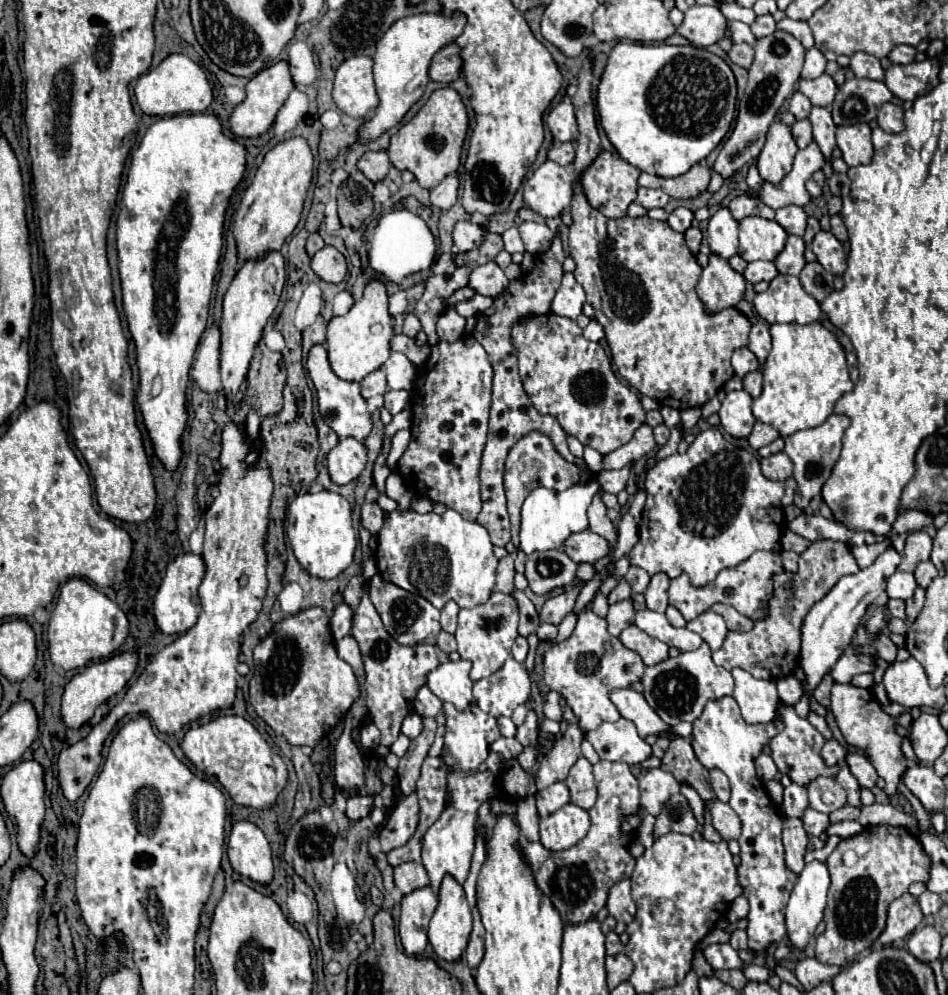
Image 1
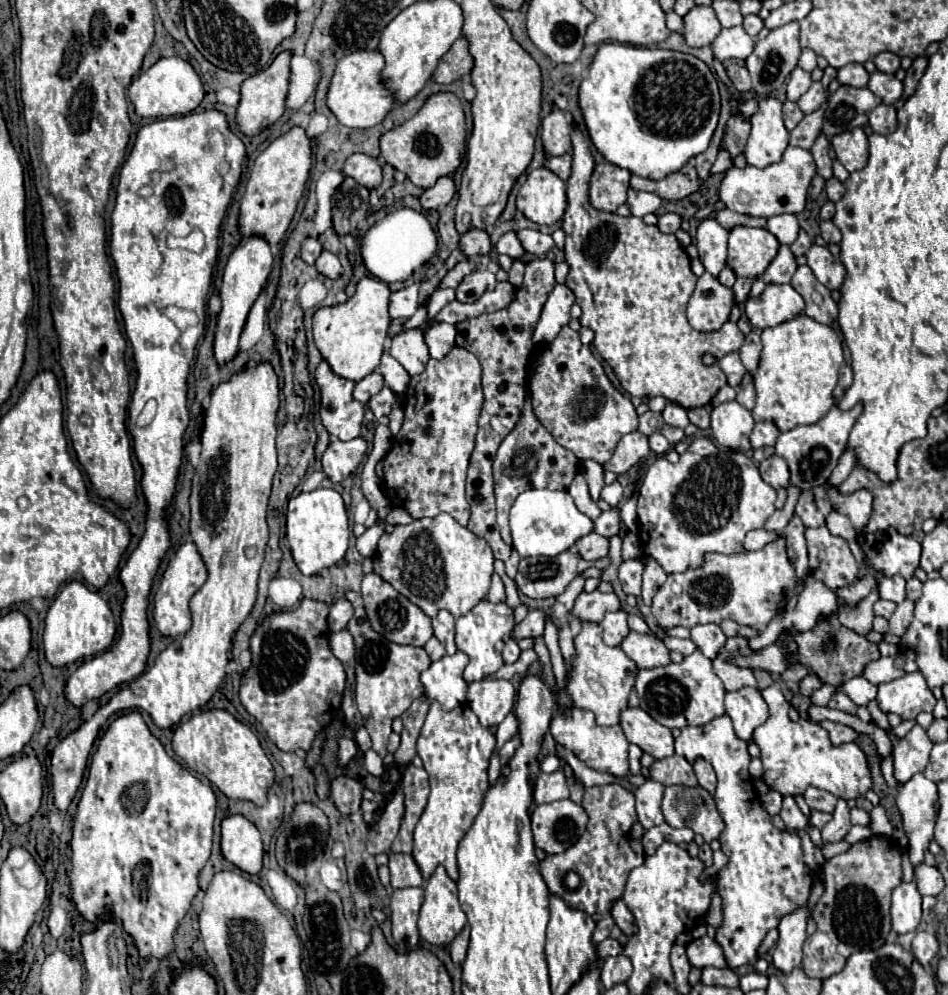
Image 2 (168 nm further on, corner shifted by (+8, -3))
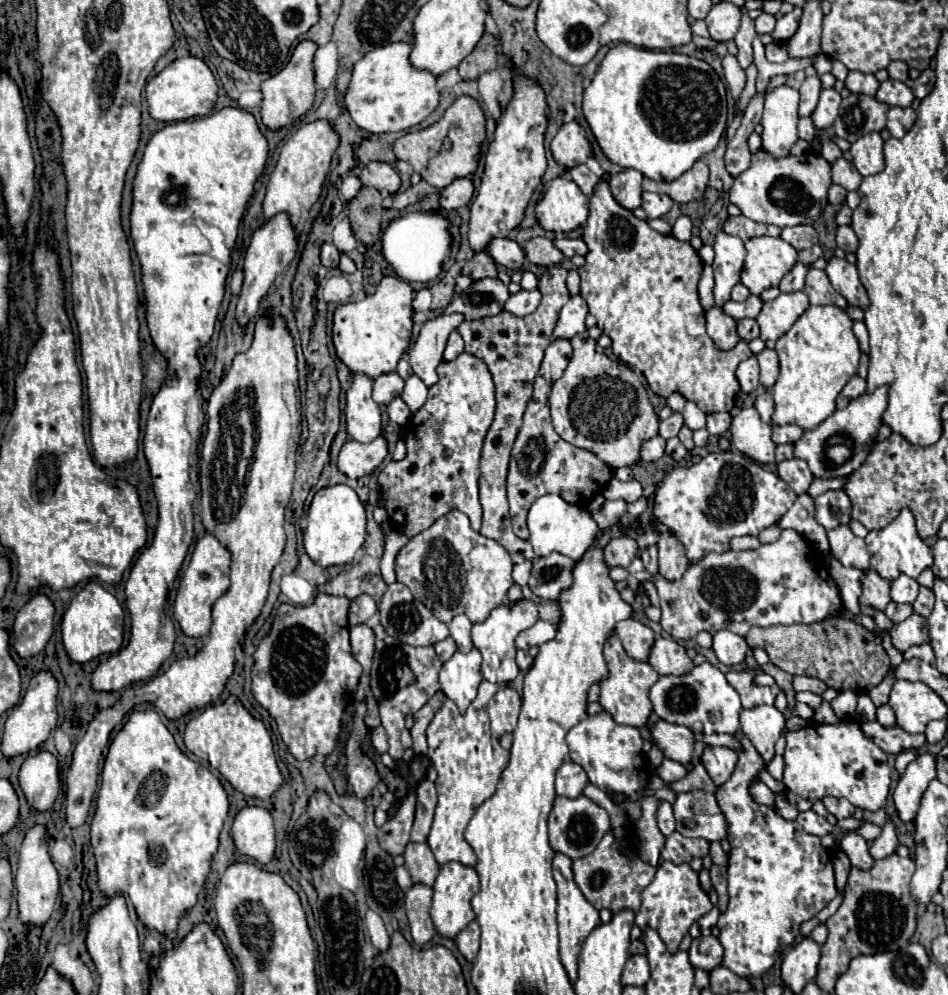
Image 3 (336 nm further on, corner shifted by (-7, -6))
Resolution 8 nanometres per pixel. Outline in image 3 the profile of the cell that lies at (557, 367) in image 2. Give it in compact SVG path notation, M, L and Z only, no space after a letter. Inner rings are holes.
M586 332L576 334L570 340L570 344L574 348L570 364L564 370L564 376L554 382L550 398L548 398L554 430L566 442L600 456L600 460L604 460L604 464L608 464L612 470L636 464L640 458L640 444L658 434L658 416L648 400L648 394L640 378L626 364L610 360L604 352L600 352L596 340L592 340Z

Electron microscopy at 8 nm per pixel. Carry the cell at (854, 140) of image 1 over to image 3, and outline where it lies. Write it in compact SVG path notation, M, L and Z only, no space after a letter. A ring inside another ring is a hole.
M870 132L856 140L850 148L852 162L862 176L872 176L884 170L884 154L882 154L882 138L878 132Z

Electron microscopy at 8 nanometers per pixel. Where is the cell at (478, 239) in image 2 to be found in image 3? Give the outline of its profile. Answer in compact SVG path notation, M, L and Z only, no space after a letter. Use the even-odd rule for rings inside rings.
M492 238L486 252L494 258L496 264L508 270L520 270L524 262L524 250L518 246L518 242L510 238Z

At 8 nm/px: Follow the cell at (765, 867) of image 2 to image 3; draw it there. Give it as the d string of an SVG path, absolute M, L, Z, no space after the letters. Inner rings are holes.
M736 732L734 738L740 742L740 748L734 752L738 754L736 772L732 774L730 782L722 784L716 790L718 804L726 816L728 822L728 842L730 842L730 862L728 862L728 894L730 904L728 910L720 916L718 928L720 928L720 944L724 946L724 966L732 970L738 976L760 976L766 972L778 958L778 954L790 946L796 936L802 922L814 918L832 898L836 898L834 865L828 852L820 844L818 836L796 832L796 824L784 820L774 808L756 804L750 794L750 784L758 780L760 770L766 768L764 760L760 760L760 754L756 748L752 748L752 742L744 736L744 732Z

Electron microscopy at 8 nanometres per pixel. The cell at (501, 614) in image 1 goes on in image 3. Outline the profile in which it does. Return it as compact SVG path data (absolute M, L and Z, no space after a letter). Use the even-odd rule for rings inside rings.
M520 600L514 604L514 608L508 608L508 606L498 606L490 612L490 616L480 622L480 624L474 624L472 628L472 642L474 646L480 650L482 654L482 676L488 680L488 682L512 682L516 676L518 676L518 666L516 666L516 646L514 646L514 638L534 626L538 620L538 608L534 602L530 600Z

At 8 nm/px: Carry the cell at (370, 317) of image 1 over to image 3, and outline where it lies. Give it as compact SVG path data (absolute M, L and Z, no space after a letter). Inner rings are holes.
M384 276L376 286L376 292L360 302L338 306L332 324L332 342L336 356L354 372L378 378L394 372L400 356L408 350L412 336L412 298L414 290L408 282L392 276Z

